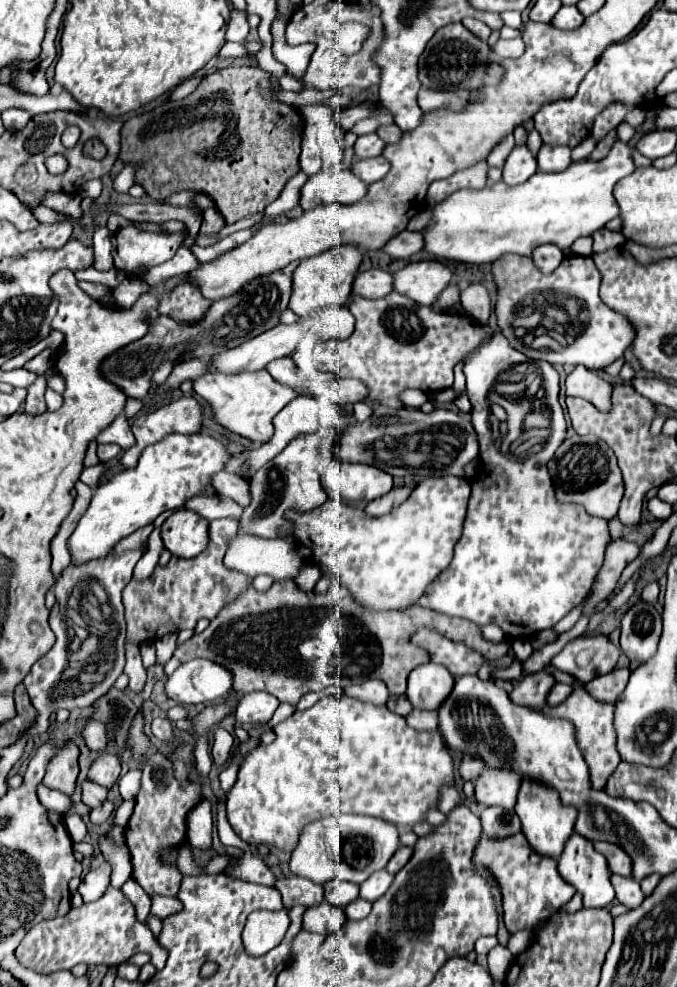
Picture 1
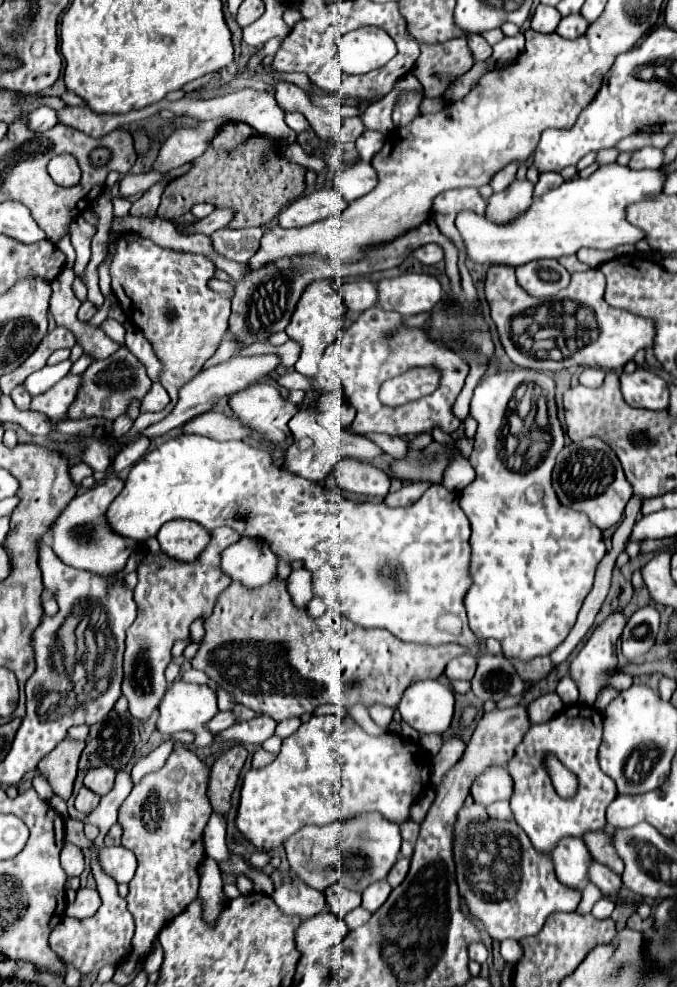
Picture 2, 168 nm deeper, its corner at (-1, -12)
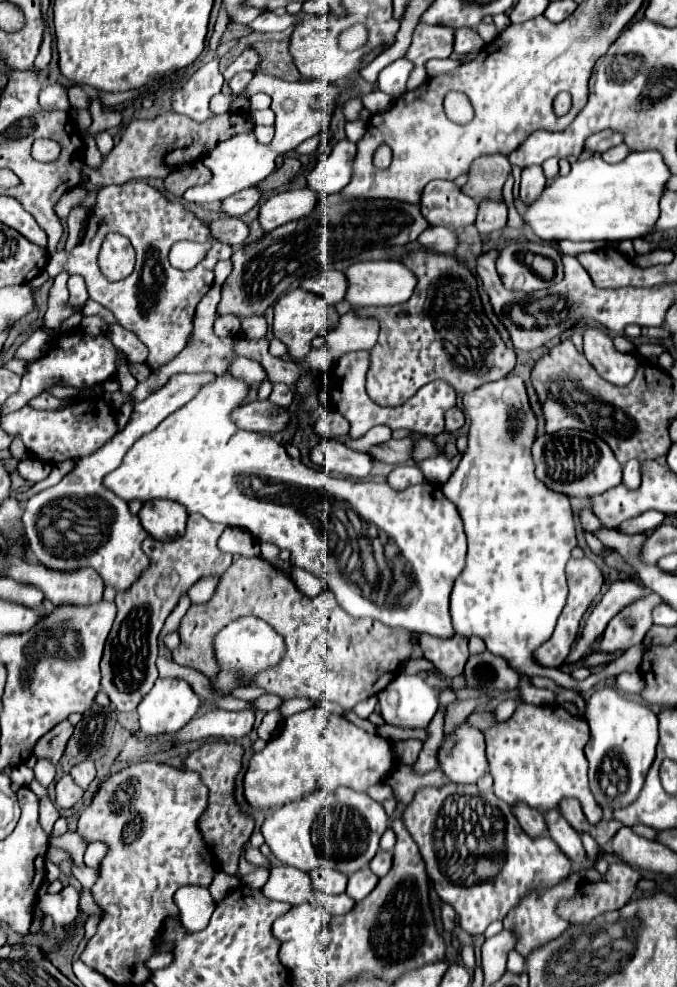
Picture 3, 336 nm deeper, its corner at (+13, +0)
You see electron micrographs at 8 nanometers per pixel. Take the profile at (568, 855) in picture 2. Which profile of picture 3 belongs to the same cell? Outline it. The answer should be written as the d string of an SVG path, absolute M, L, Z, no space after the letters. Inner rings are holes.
M515 803L513 813L527 835L539 837L545 833L545 819L541 811L533 811L533 807L529 807L527 803Z

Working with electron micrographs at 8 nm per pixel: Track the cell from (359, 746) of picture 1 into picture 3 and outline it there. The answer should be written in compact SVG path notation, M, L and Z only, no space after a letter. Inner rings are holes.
M313 707L313 709L287 717L283 721L279 735L273 737L263 751L253 755L253 759L249 761L245 779L243 779L245 797L253 807L273 809L273 807L291 803L295 799L301 799L301 795L315 791L315 789L335 791L337 787L351 787L355 791L367 791L371 785L383 781L383 775L391 771L393 763L395 763L395 755L387 739L379 735L369 735L361 727L347 721L345 717L333 715L323 707Z

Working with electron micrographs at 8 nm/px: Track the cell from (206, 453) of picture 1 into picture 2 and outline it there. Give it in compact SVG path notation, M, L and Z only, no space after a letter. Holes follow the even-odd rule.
M179 435L175 439L169 439L165 443L161 443L155 451L147 453L143 459L139 459L125 481L125 487L121 489L121 493L115 497L115 501L109 505L109 509L105 511L105 519L107 525L111 527L113 533L127 537L127 539L135 539L135 541L149 541L151 537L157 537L159 529L163 523L171 521L171 519L193 519L199 525L203 525L205 529L217 529L217 527L233 527L235 531L239 531L239 535L243 537L255 537L255 539L263 539L271 551L279 553L279 579L286 580L289 577L289 561L293 557L303 561L303 565L311 571L313 575L313 593L315 597L323 599L327 603L329 609L343 613L347 619L351 619L355 625L359 627L383 627L387 631L391 631L393 635L397 635L403 641L415 641L415 643L475 643L475 635L471 633L471 629L467 627L467 615L463 611L463 595L467 593L467 587L471 585L469 577L467 577L467 563L469 563L469 537L471 537L471 525L469 519L465 517L461 505L459 505L459 497L457 493L445 489L443 485L431 485L417 503L413 503L411 507L399 507L399 509L389 509L383 503L357 503L357 501L349 501L343 497L343 491L339 489L325 489L321 485L309 483L307 479L301 479L297 475L287 473L285 469L273 467L271 465L271 457L267 451L261 449L253 449L251 445L245 445L243 441L213 441L207 439L203 435Z

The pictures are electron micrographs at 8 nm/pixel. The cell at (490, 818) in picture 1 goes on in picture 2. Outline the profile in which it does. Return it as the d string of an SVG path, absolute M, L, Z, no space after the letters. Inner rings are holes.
M493 803L491 807L487 807L487 813L493 819L505 819L505 821L511 821L513 819L513 813L509 809L509 803Z

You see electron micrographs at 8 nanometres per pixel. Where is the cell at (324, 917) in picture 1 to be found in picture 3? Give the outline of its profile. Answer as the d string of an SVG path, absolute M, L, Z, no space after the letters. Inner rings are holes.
M303 903L291 907L289 913L285 913L273 923L273 935L279 941L289 941L301 935L317 935L323 927L327 927L327 923L329 915L319 905Z

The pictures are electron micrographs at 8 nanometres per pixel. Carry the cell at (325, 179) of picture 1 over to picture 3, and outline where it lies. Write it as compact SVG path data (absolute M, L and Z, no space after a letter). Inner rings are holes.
M295 189L295 191L283 191L269 197L261 209L259 209L259 225L265 233L277 229L279 225L285 225L289 221L301 219L313 211L317 205L317 195L313 191Z

